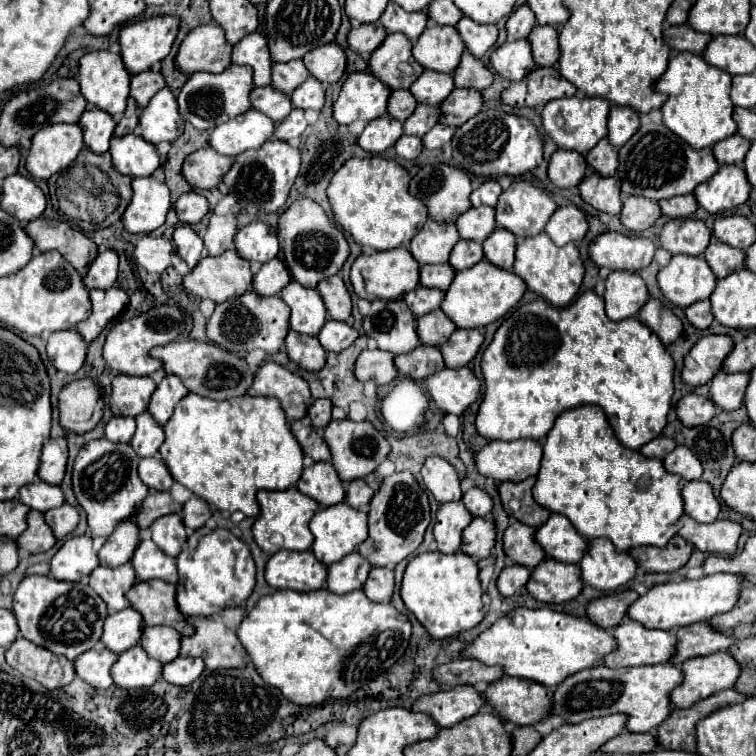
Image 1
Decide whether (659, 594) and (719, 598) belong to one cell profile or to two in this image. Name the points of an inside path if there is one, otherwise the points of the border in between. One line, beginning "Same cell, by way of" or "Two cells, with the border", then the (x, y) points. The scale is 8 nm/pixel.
Same cell, by way of (685, 602)

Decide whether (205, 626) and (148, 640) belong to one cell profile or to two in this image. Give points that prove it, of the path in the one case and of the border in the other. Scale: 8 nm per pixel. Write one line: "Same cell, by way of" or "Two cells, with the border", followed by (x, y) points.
Two cells, with the border (179, 656), (181, 649), (181, 640), (183, 639), (183, 636)

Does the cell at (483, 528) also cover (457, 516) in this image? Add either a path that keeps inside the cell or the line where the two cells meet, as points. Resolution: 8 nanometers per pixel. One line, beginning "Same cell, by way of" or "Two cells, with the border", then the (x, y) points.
Two cells, with the border (460, 550), (462, 546), (464, 529), (466, 529), (466, 527), (470, 525), (470, 523), (473, 521), (473, 518)

